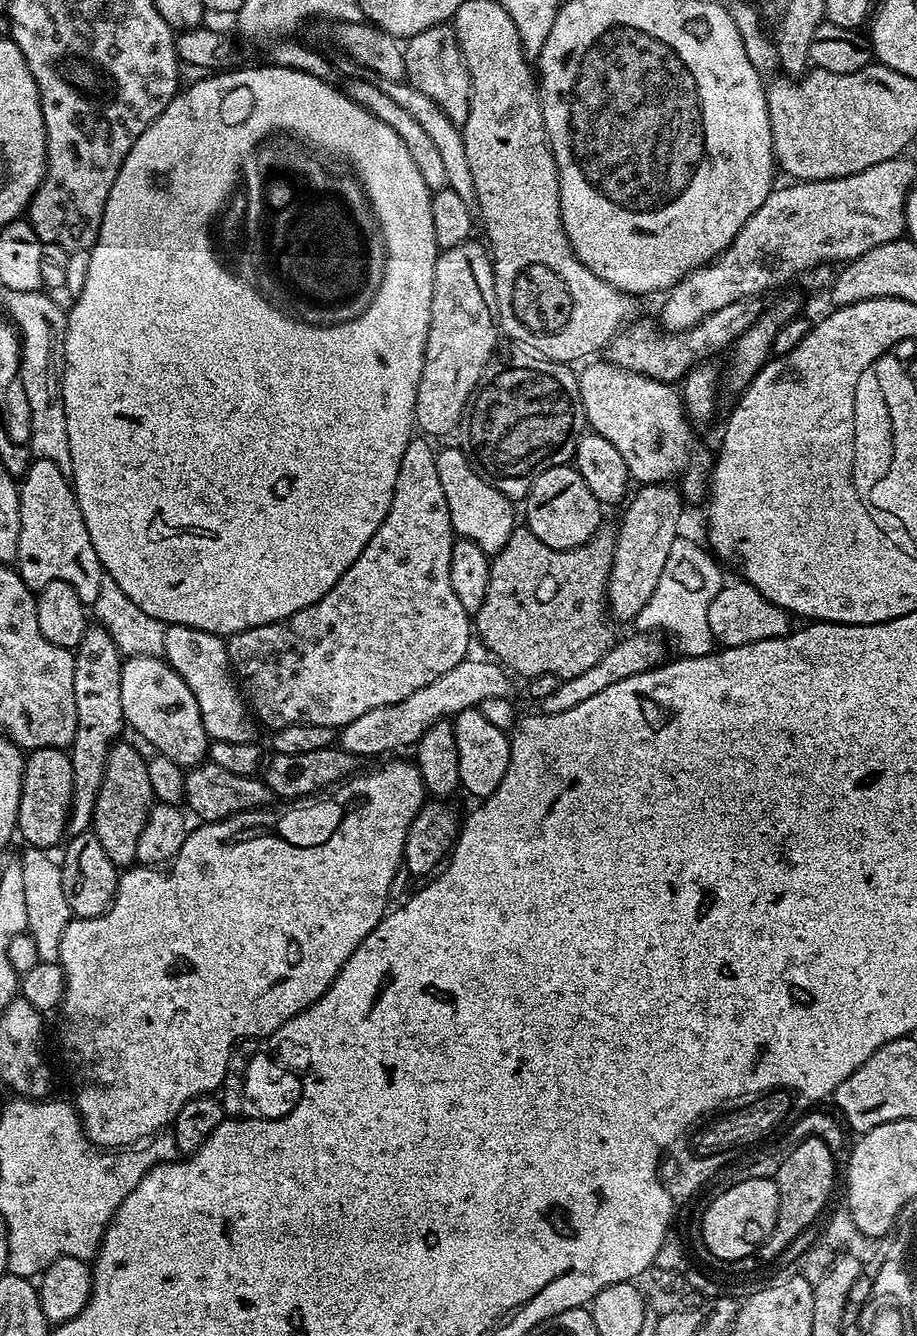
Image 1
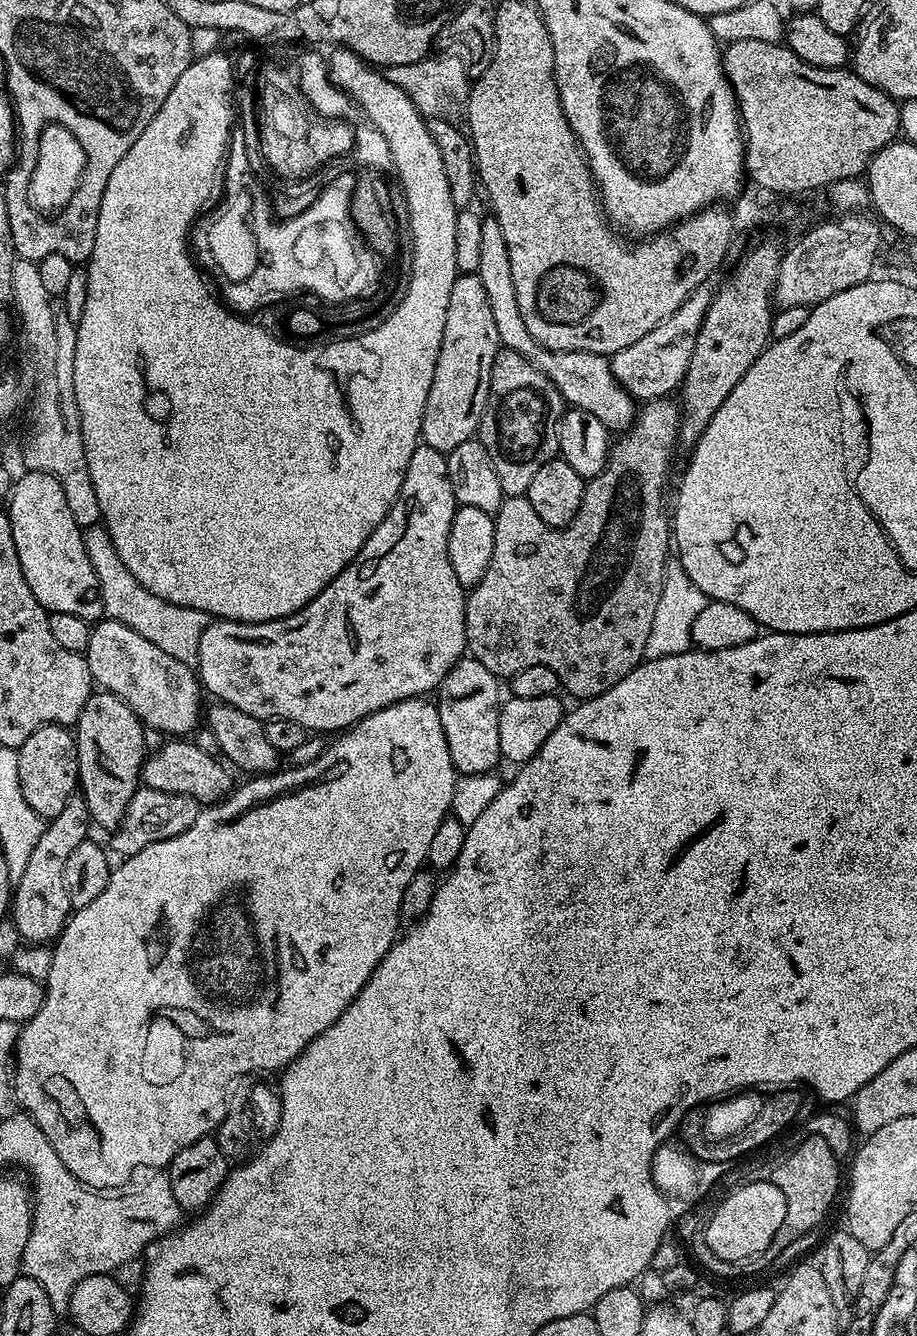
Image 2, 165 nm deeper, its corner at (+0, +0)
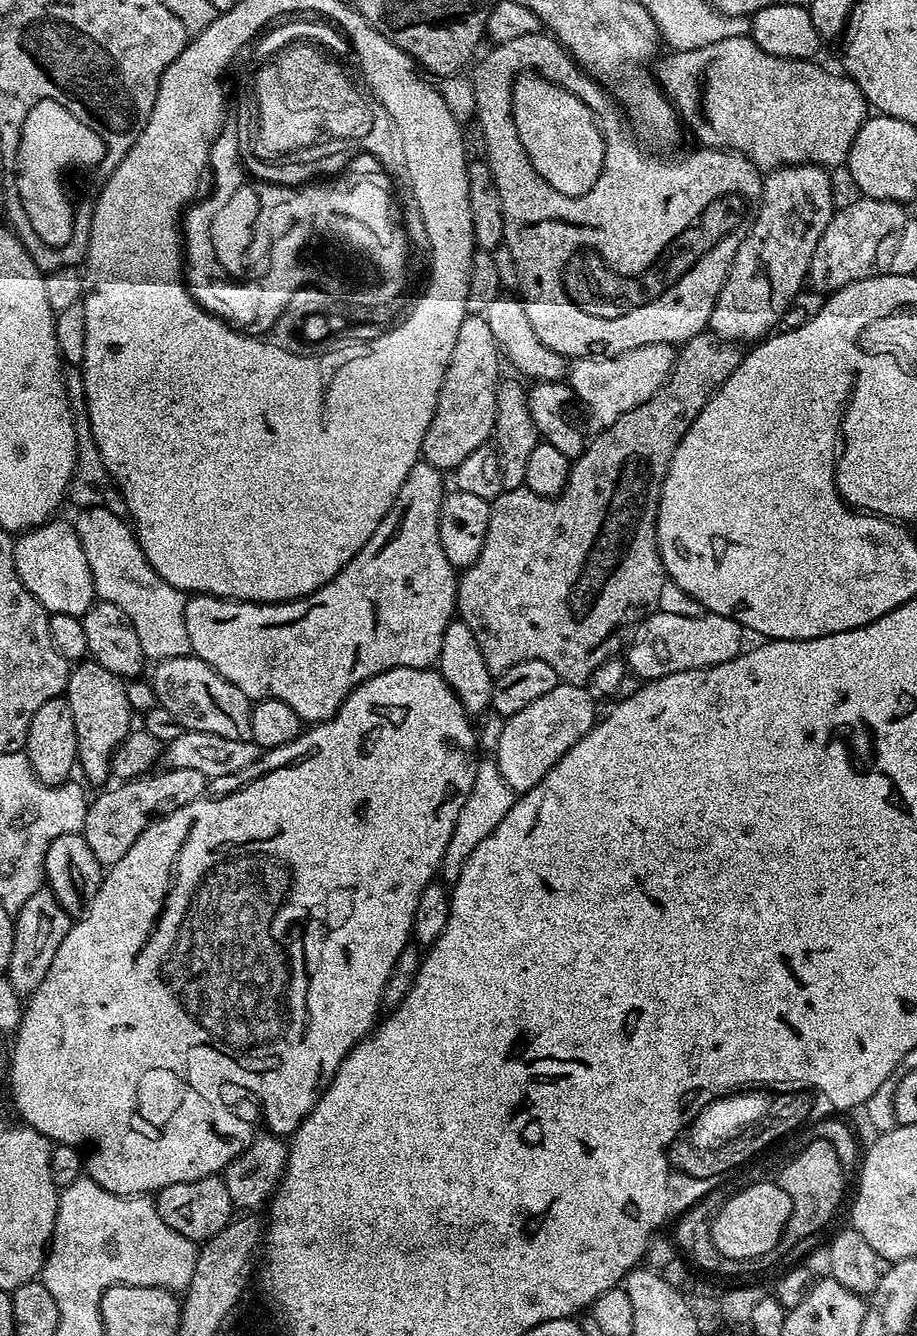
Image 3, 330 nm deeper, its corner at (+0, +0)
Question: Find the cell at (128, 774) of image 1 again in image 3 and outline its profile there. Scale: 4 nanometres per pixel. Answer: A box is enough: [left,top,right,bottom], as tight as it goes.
[66,662,134,784]

